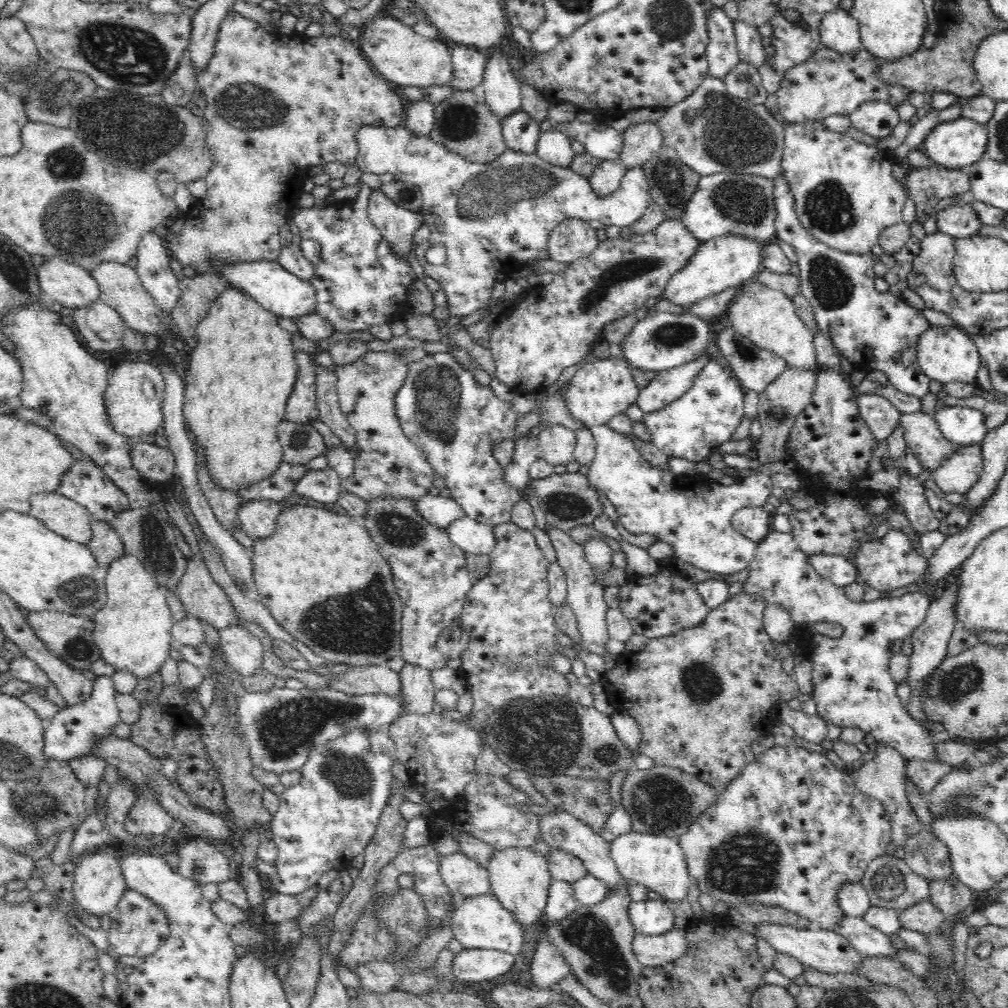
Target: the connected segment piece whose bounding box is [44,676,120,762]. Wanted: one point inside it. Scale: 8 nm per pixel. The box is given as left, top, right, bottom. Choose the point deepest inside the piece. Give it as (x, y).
(72, 733)

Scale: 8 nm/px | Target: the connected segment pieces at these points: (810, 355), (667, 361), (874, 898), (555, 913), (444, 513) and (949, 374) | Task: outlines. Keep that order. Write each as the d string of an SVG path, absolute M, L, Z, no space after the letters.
M750 280L740 286L736 298L728 302L728 308L722 316L722 326L732 326L738 334L752 340L762 350L772 350L776 356L784 358L790 368L808 368L818 370L814 334L804 326L802 318L794 308L794 300L782 290L774 290L758 280Z
M654 312L648 314L644 320L630 330L628 342L620 342L624 358L630 366L640 370L652 372L670 372L676 366L688 364L694 358L702 356L708 346L708 336L712 334L708 320L702 320L692 314L668 314L668 312Z
M894 852L890 854L882 854L880 858L874 858L864 876L862 876L862 888L868 892L870 904L872 906L880 906L880 908L888 908L888 910L896 910L896 912L904 912L908 906L914 906L918 902L930 900L930 880L918 876L916 872L912 872L906 864L906 860L896 858Z
M552 880L550 894L548 894L548 904L546 904L548 920L554 924L554 922L558 922L562 918L568 918L570 914L574 914L574 910L578 906L580 906L580 902L576 898L574 884Z
M422 496L414 502L414 510L424 518L424 522L440 530L446 530L450 524L454 524L454 520L466 516L466 512L454 498L448 500L442 496Z
M930 326L930 330L922 332L918 338L916 360L918 360L920 368L924 370L924 374L930 380L940 382L942 386L948 382L976 384L976 374L982 366L974 340L968 334L964 334L962 330L958 330L956 326Z

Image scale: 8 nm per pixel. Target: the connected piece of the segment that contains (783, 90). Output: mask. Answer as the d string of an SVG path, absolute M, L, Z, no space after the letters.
M820 48L816 54L812 54L806 62L796 64L792 70L786 70L782 76L782 86L776 92L778 94L778 112L790 120L790 124L796 122L814 122L818 118L826 120L830 116L842 114L850 116L862 102L872 100L884 100L892 106L898 106L902 100L908 100L908 88L902 86L886 86L882 80L878 80L874 56L870 56L866 50L860 50L852 58L842 58L836 52L830 52L826 48Z

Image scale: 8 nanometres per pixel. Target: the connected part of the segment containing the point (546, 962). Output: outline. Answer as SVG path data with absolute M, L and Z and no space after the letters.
M540 942L530 964L530 976L534 986L538 986L540 990L556 988L568 974L570 974L568 962L560 958L560 954L550 944Z

